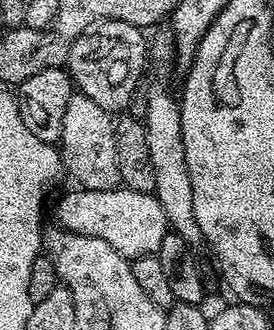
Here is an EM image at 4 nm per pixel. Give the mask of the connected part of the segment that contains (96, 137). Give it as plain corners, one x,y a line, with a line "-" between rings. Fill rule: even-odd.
74,93
70,98
69,106
66,107
60,145
66,171
80,183
78,184
80,187
88,191
112,191
120,185
114,119
103,107
97,106
83,93

